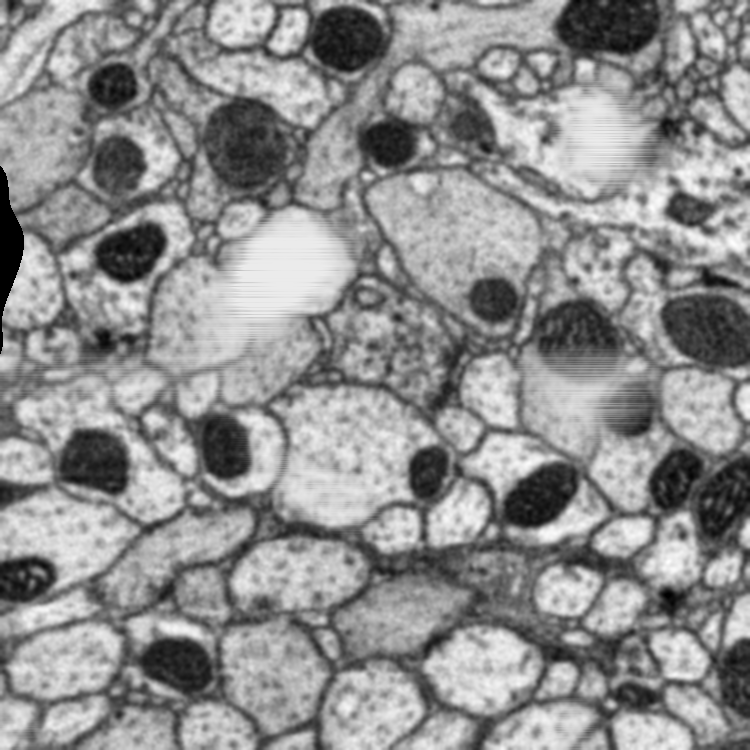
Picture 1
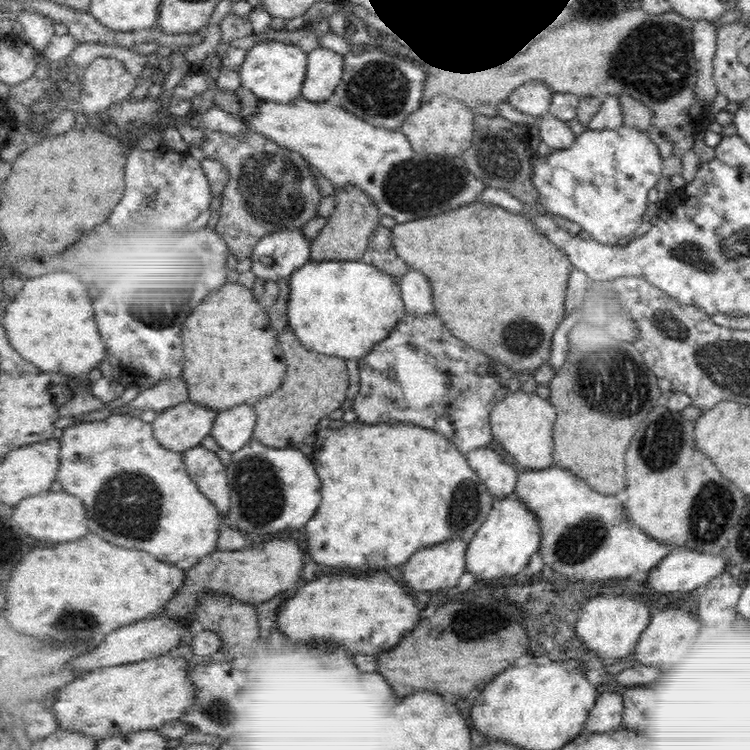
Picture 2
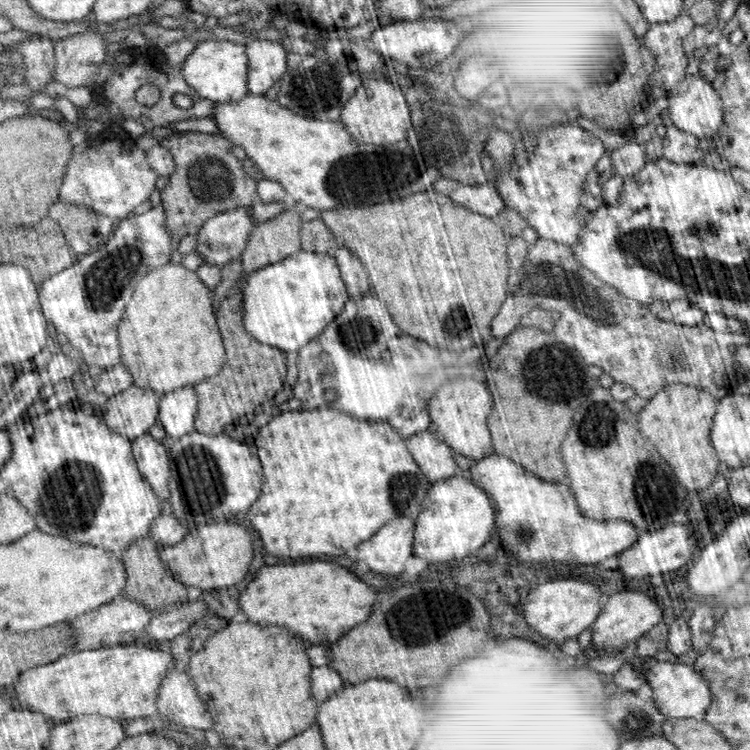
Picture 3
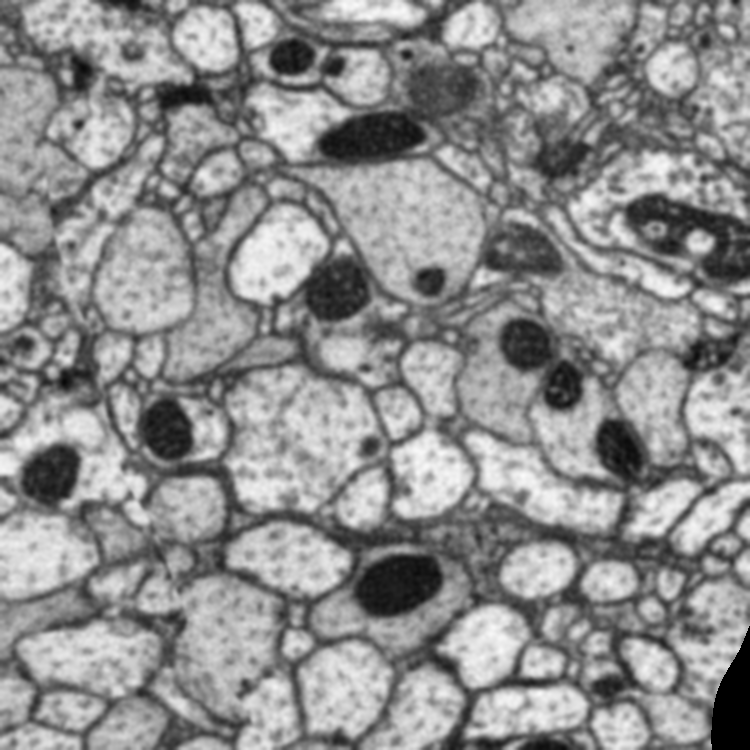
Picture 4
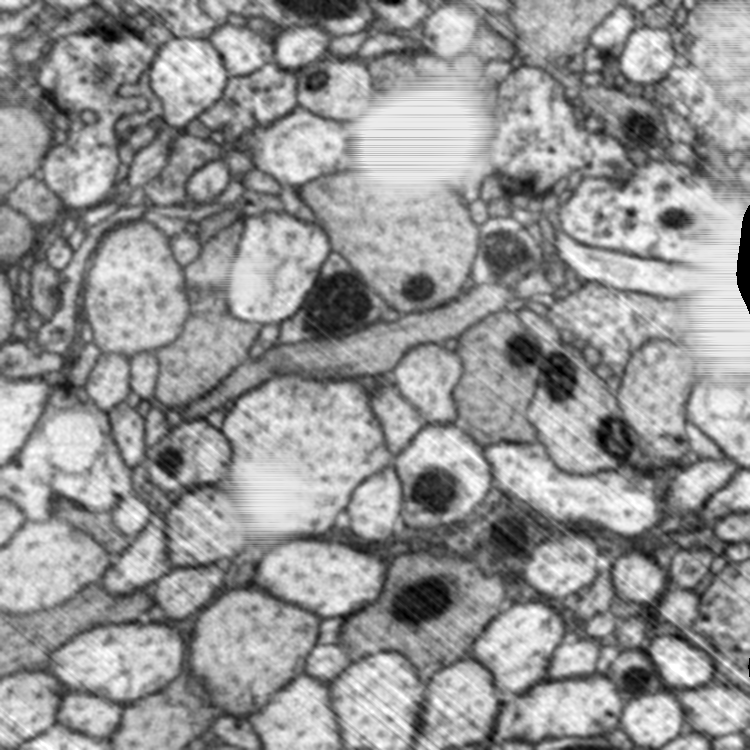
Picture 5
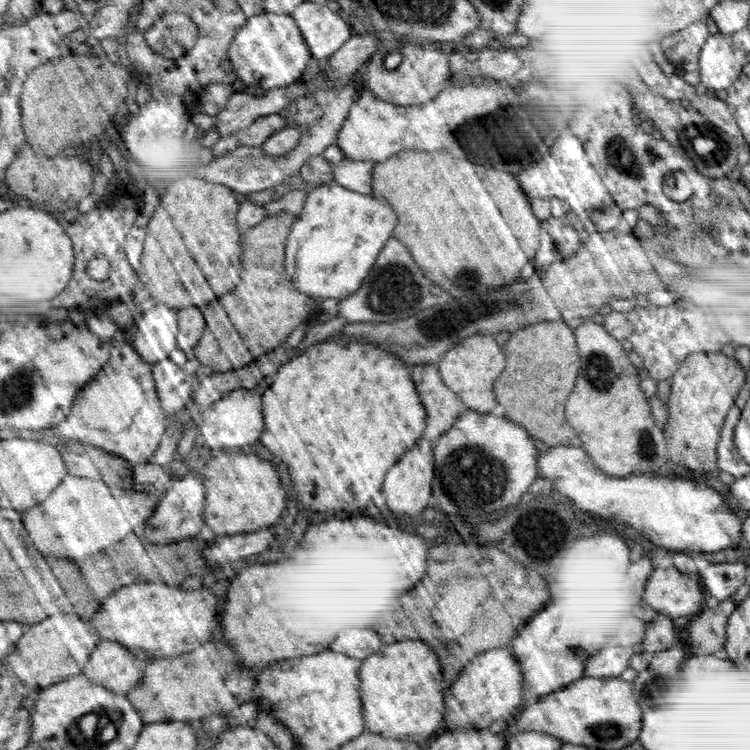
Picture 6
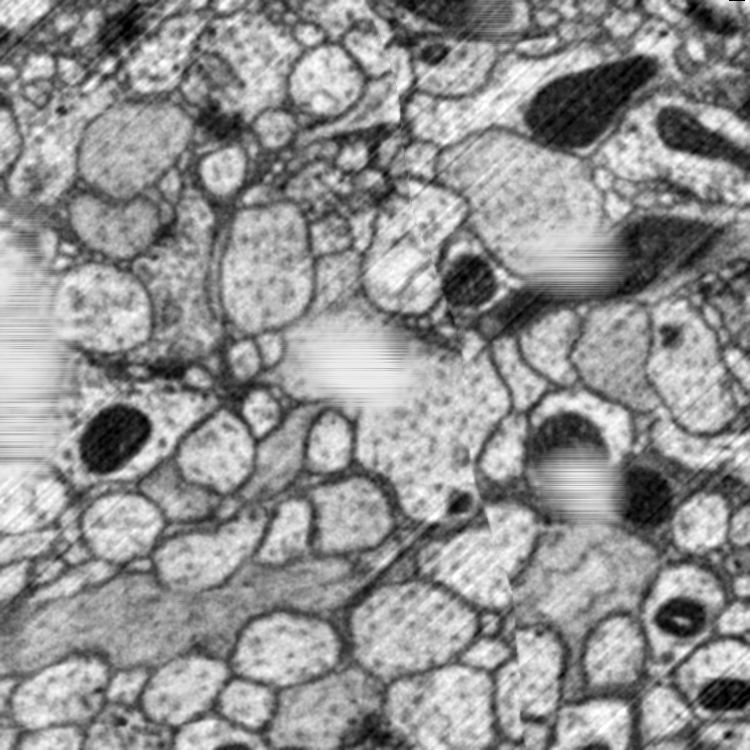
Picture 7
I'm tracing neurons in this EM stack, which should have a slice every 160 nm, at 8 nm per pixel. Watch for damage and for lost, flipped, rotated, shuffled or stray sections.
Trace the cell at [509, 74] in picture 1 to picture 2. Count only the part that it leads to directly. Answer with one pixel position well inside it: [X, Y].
[535, 98]

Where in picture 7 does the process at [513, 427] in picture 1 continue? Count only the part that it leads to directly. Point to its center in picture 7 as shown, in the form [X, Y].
[547, 344]

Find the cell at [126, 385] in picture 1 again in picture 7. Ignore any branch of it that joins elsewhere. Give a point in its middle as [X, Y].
[244, 360]

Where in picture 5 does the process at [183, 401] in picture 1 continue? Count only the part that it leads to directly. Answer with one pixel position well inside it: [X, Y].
[145, 367]

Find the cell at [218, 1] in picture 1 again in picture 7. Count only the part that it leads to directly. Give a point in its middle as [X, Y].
[328, 81]

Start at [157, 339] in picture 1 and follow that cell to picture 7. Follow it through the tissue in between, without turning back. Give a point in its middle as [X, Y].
[268, 278]

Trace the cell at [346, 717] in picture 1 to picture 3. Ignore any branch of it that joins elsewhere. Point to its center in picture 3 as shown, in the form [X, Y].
[370, 729]

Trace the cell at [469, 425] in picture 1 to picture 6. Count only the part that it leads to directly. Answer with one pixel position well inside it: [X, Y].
[444, 408]

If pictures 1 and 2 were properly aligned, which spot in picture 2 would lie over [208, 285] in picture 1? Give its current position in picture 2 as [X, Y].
[234, 332]

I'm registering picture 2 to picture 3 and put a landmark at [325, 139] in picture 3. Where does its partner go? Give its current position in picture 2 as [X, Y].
[391, 144]

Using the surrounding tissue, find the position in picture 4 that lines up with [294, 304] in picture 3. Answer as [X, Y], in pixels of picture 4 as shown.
[264, 266]

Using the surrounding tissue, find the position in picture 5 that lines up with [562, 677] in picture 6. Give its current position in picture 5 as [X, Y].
[552, 669]

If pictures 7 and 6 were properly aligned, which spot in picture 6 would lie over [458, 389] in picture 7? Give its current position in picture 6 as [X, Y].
[378, 371]

